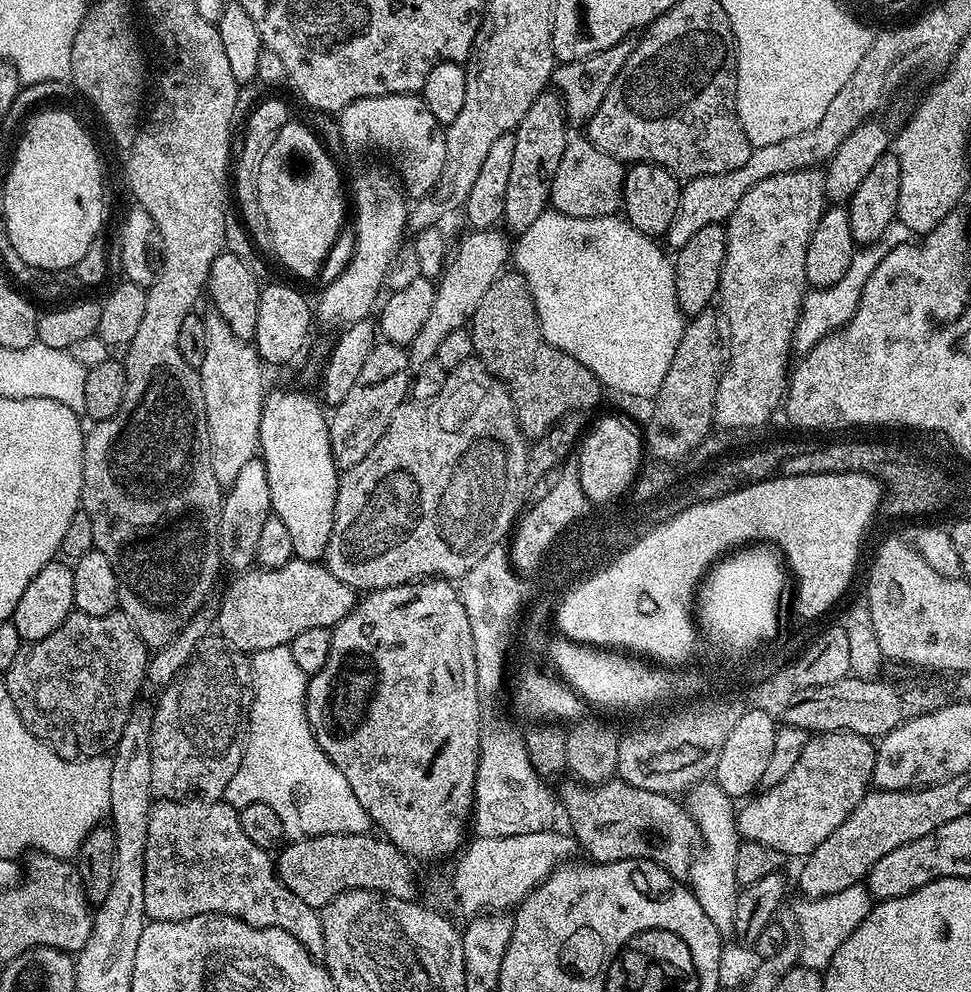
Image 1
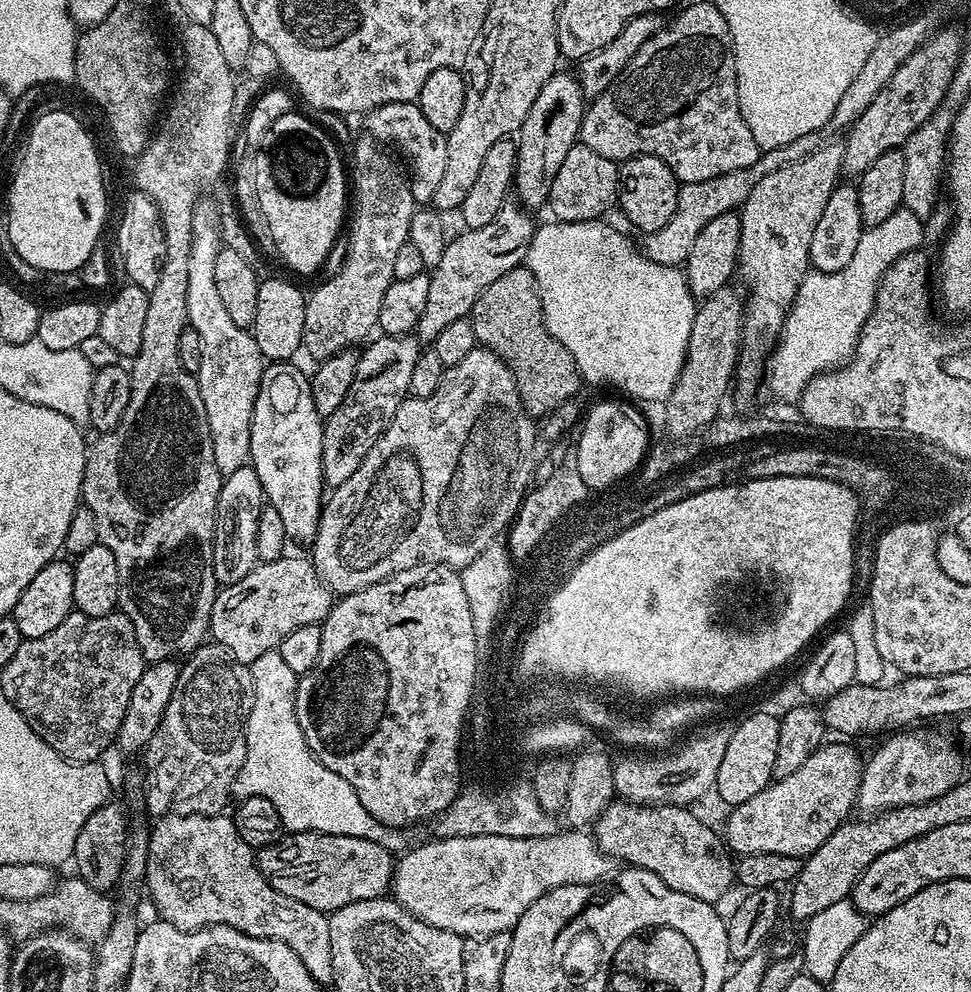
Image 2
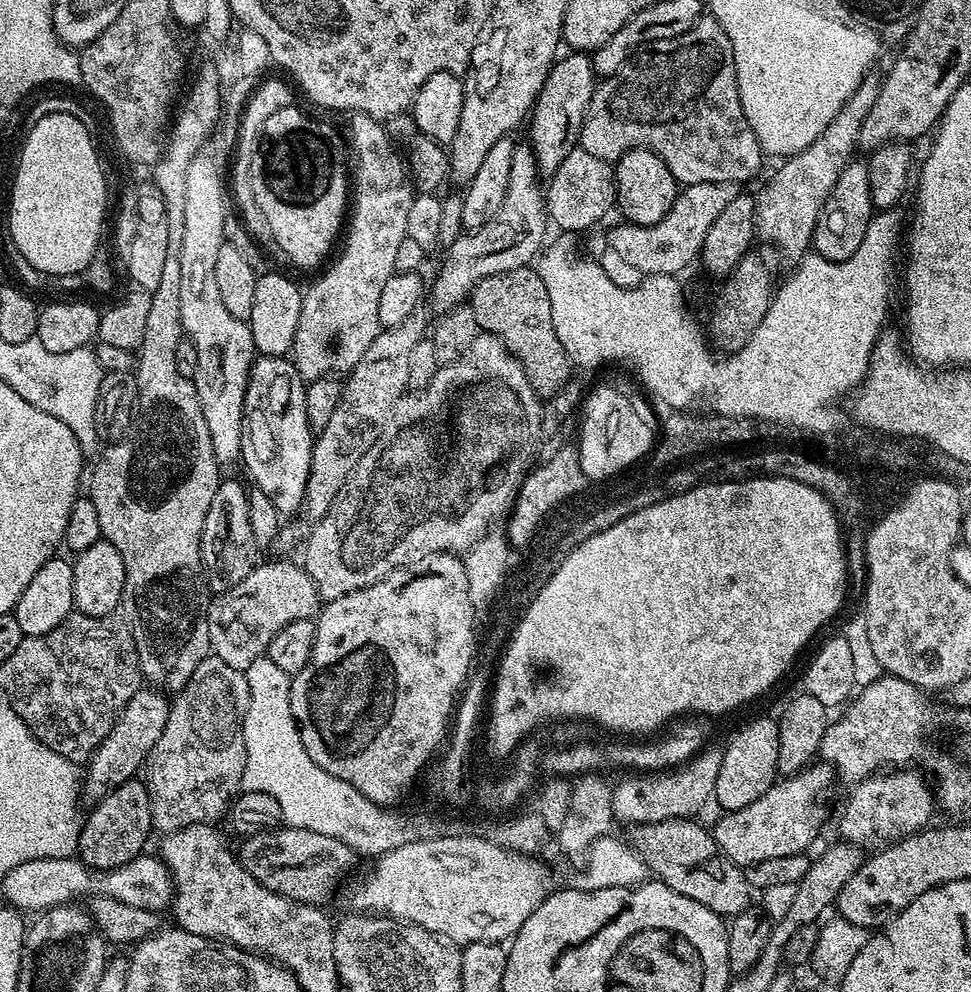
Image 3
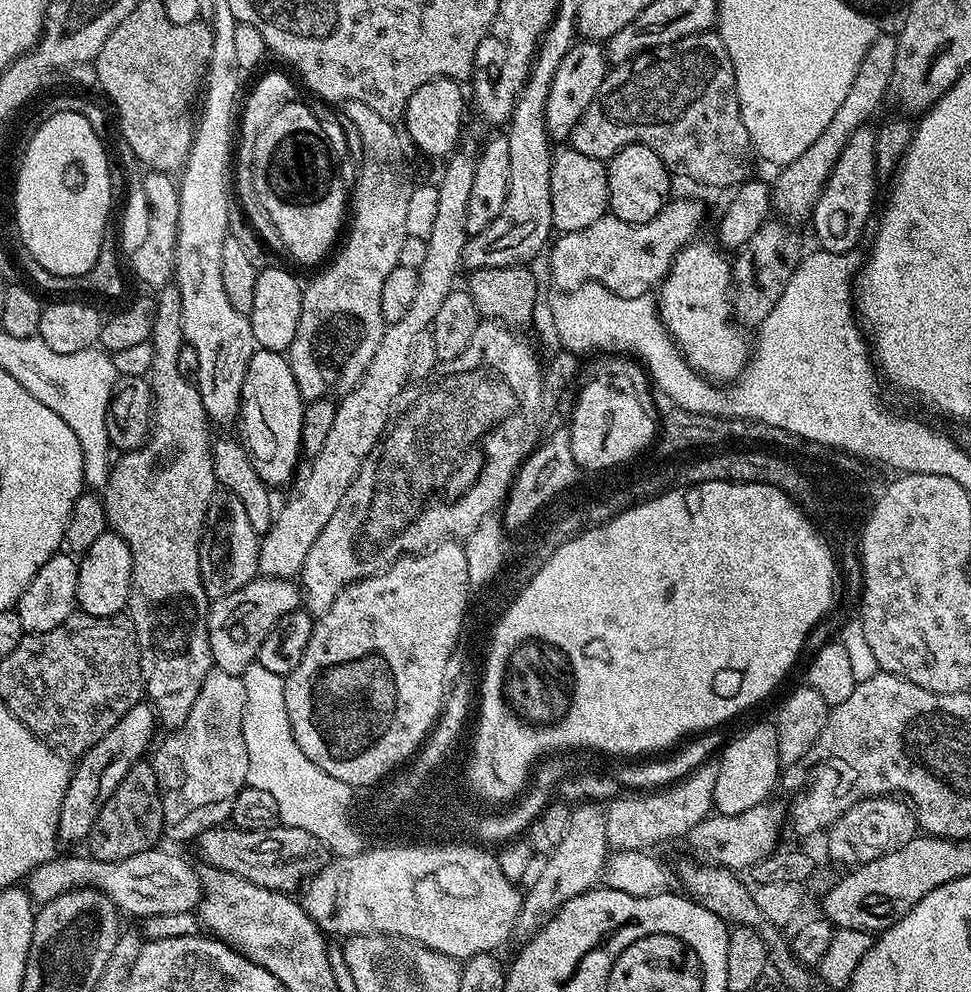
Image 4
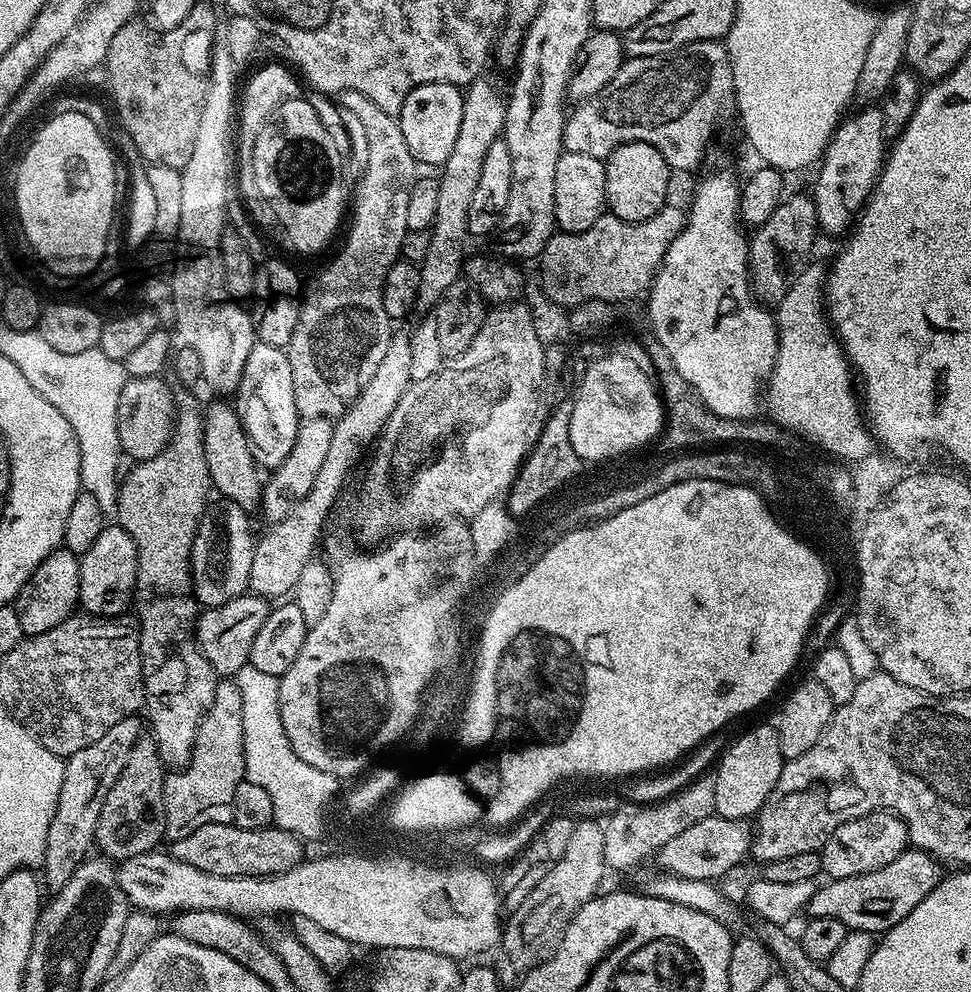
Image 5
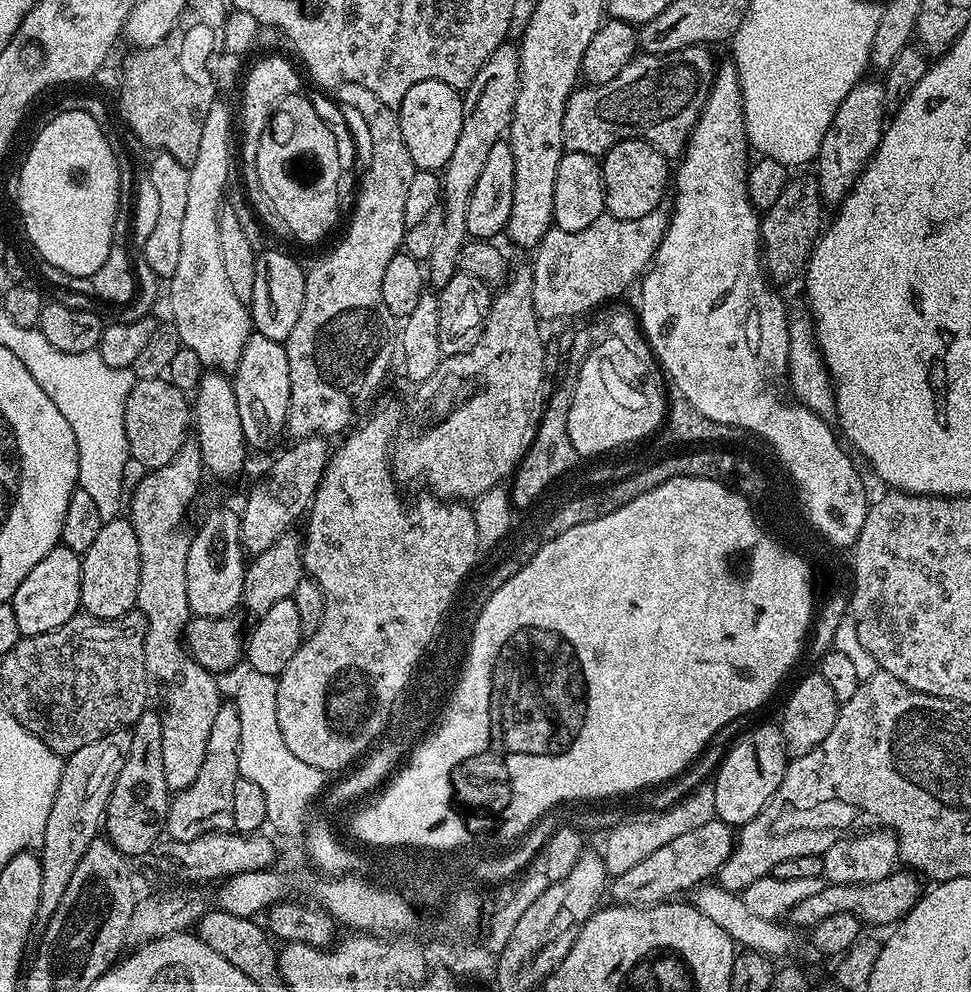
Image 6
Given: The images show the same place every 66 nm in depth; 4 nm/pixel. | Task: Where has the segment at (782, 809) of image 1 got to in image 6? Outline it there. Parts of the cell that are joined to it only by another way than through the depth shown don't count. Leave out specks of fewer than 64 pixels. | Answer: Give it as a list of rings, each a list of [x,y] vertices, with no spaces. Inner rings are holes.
[[[714,819],[706,822],[706,826],[697,826],[695,830],[689,830],[687,834],[681,834],[679,838],[674,838],[674,842],[666,842],[666,846],[654,850],[654,854],[650,854],[650,858],[638,862],[638,866],[626,870],[626,874],[615,877],[610,884],[611,899],[618,904],[651,906],[671,901],[673,898],[679,897],[676,896],[679,892],[691,893],[693,888],[711,881],[719,873],[720,868],[726,862],[726,858],[730,858],[733,843],[733,825]]]

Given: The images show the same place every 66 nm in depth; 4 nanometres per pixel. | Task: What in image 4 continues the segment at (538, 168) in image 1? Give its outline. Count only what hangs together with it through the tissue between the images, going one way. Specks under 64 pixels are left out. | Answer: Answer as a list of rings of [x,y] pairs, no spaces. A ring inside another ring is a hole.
[[[581,39],[573,44],[571,50],[558,62],[558,70],[554,70],[554,78],[550,82],[550,90],[546,94],[546,106],[544,107],[544,130],[549,141],[567,141],[571,137],[578,118],[594,102],[594,94],[602,86],[607,78],[610,65],[603,43],[595,40]]]

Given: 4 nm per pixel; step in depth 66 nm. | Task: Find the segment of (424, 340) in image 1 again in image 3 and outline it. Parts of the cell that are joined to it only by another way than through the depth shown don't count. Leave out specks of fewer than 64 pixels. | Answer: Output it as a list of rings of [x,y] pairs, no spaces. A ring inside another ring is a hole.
[[[517,143],[510,154],[510,182],[506,182],[506,198],[502,198],[498,214],[494,214],[486,226],[465,231],[465,236],[458,237],[449,246],[436,272],[436,281],[430,284],[433,313],[443,314],[461,307],[471,297],[472,287],[482,282],[482,278],[529,267],[545,247],[544,235],[550,229],[546,200],[539,184],[532,145],[523,143]]]

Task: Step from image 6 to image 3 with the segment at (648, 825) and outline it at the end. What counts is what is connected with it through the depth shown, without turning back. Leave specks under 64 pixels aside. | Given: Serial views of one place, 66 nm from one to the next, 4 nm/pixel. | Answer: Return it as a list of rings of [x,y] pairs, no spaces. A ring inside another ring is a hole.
[[[708,746],[703,751],[697,753],[689,762],[681,764],[669,771],[658,771],[651,774],[628,774],[625,780],[615,781],[612,784],[612,819],[620,820],[627,826],[638,824],[657,824],[667,820],[686,820],[695,817],[695,812],[700,812],[704,808],[707,800],[711,801],[716,795],[716,783],[718,782],[718,770],[722,768],[722,758],[724,757],[723,747]]]

